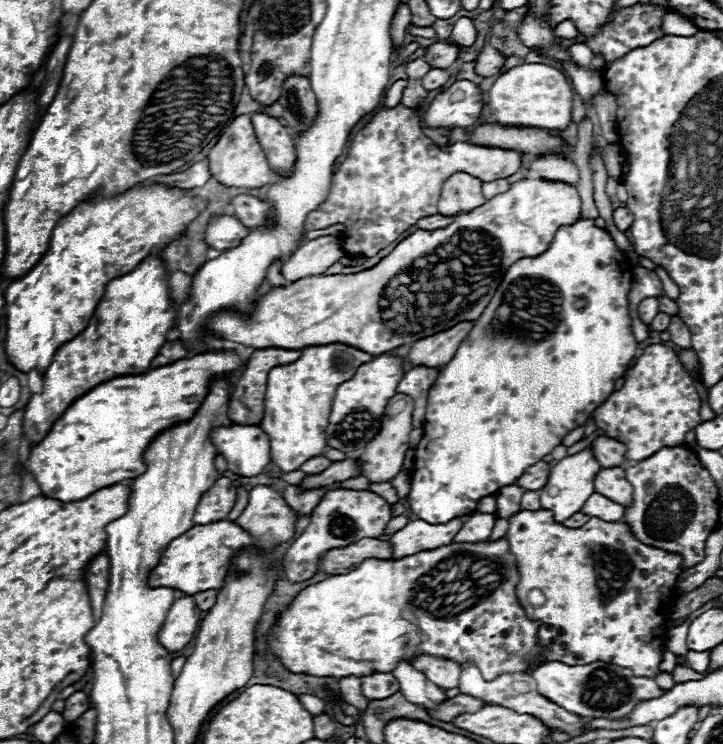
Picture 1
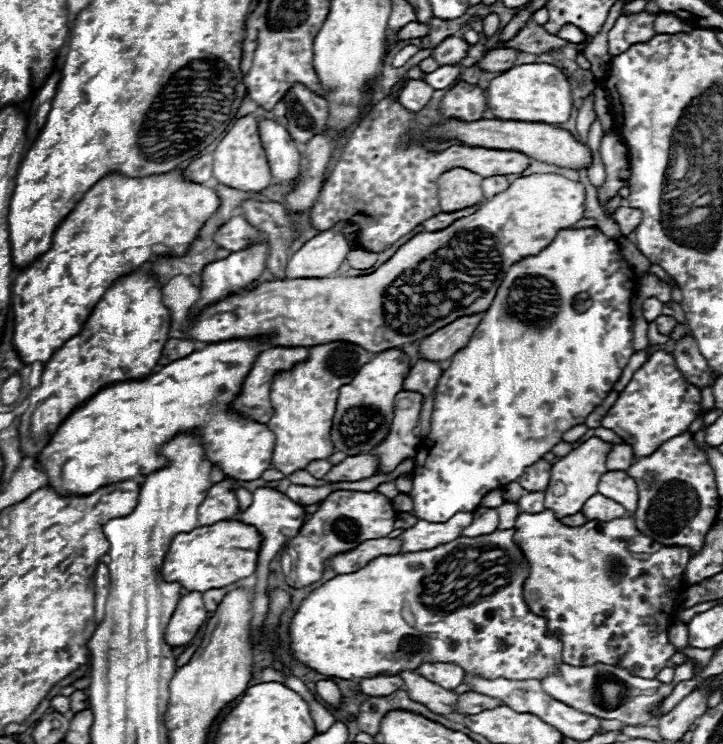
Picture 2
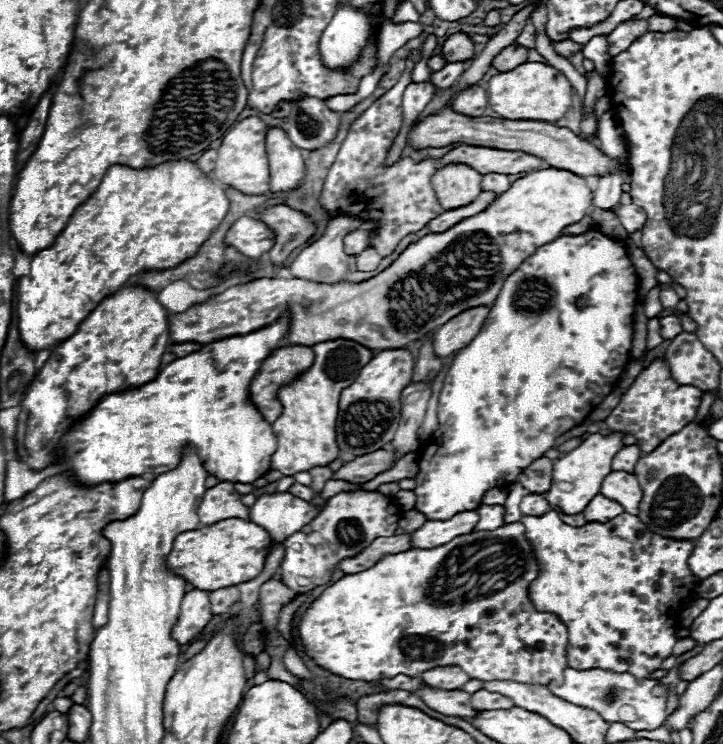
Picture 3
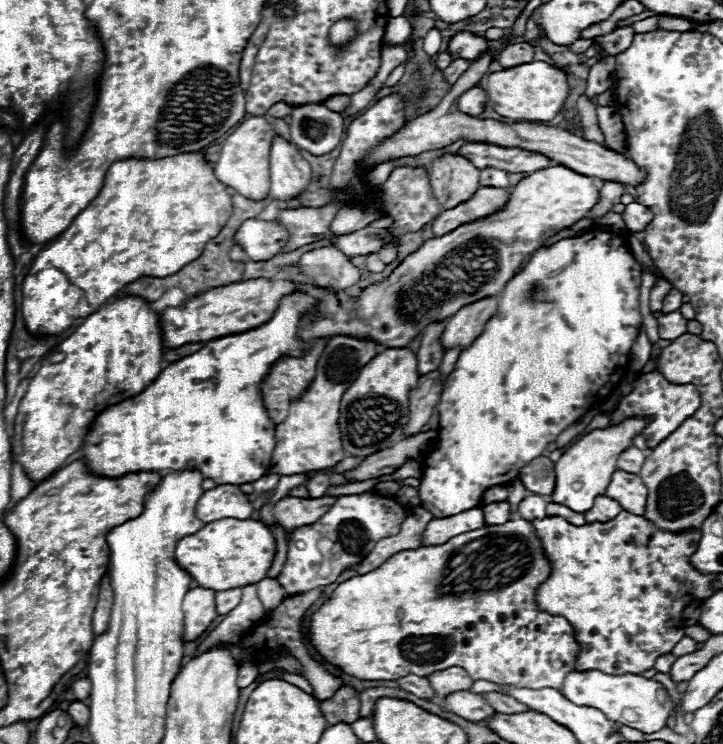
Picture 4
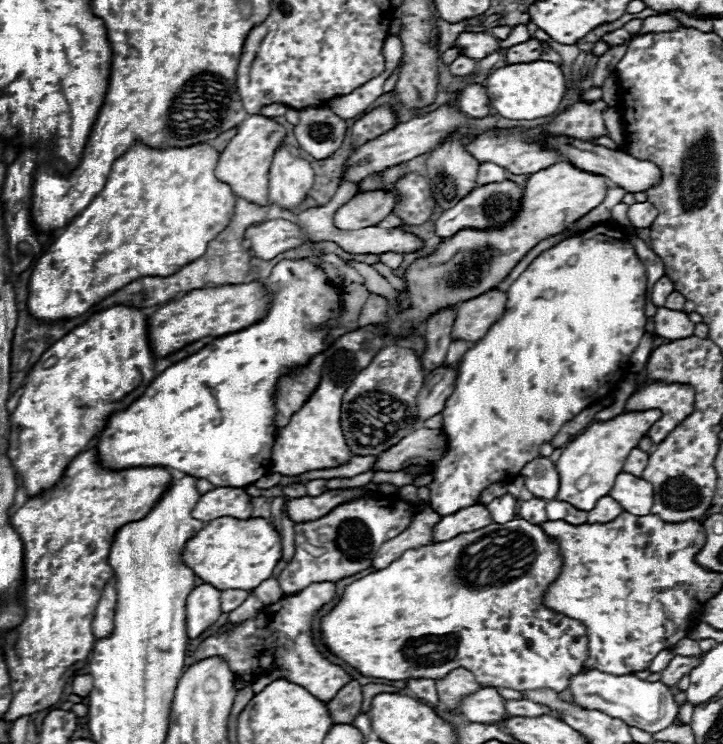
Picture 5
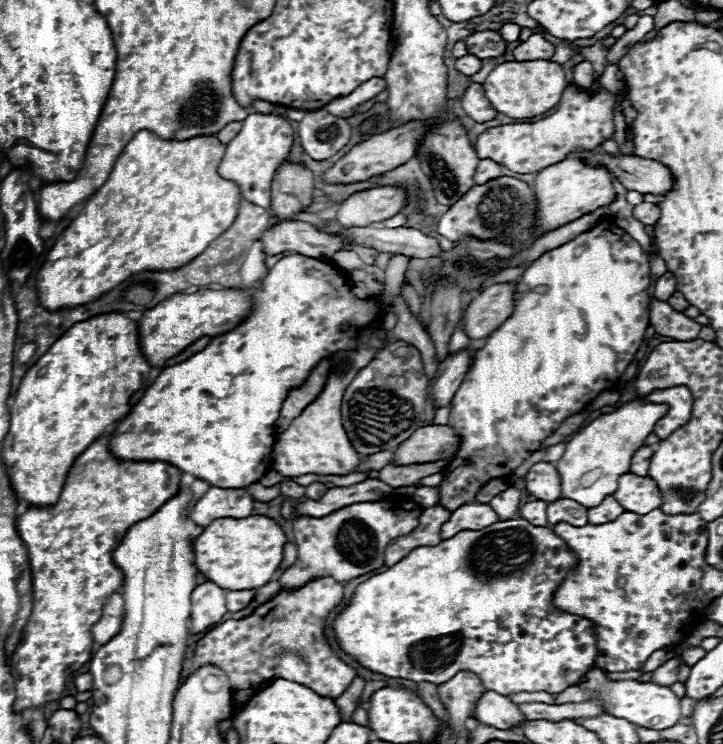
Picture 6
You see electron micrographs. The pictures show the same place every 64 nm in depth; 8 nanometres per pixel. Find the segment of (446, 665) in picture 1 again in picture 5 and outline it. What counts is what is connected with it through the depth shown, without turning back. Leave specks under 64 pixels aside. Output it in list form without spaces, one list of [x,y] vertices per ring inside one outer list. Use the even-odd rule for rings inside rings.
[[[456,668],[448,672],[444,678],[438,678],[434,682],[436,682],[438,700],[442,702],[444,710],[450,710],[450,712],[456,712],[456,704],[460,696],[480,690],[480,684],[476,682],[474,674],[468,672],[466,668]]]

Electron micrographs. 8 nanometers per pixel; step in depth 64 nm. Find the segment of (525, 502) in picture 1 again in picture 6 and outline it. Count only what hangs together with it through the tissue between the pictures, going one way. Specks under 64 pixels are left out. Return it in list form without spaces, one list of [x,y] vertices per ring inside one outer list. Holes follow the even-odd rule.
[[[532,500],[532,502],[526,502],[520,510],[518,510],[518,516],[532,522],[534,526],[548,526],[548,520],[546,520],[546,502],[544,500]]]

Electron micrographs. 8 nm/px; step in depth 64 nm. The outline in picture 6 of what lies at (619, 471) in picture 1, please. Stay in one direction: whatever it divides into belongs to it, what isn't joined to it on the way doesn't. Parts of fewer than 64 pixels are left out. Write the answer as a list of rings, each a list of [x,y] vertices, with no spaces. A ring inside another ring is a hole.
[[[622,474],[618,490],[612,496],[624,506],[626,512],[634,514],[648,514],[648,510],[654,510],[662,502],[656,482],[636,474]]]

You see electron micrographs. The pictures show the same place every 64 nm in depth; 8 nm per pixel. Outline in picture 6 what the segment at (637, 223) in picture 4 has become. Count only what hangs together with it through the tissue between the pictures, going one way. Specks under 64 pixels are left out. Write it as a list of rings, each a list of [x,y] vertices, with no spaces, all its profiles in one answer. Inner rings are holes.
[[[642,202],[642,204],[636,204],[634,210],[632,210],[632,216],[642,222],[644,226],[652,226],[658,218],[660,218],[660,208],[652,202]]]

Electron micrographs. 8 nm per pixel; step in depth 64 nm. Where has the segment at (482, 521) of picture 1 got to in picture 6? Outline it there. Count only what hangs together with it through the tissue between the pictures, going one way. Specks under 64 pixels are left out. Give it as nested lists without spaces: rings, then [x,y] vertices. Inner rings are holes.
[[[508,488],[508,490],[500,492],[498,496],[494,496],[488,504],[492,506],[492,510],[496,510],[496,514],[500,514],[500,520],[512,520],[518,514],[520,490]]]

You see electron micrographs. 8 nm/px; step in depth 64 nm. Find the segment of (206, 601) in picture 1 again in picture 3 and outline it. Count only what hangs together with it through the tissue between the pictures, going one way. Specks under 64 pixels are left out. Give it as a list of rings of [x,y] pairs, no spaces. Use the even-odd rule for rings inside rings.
[[[230,586],[230,588],[220,588],[220,590],[212,590],[208,594],[208,600],[210,600],[210,610],[214,614],[224,614],[230,610],[230,606],[240,598],[240,592],[236,586]]]

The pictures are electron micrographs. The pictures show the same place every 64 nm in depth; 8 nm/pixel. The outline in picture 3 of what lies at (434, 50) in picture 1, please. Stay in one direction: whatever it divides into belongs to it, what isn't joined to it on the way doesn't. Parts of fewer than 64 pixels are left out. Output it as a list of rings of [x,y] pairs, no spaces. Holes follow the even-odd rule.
[[[456,32],[456,34],[448,36],[446,42],[442,44],[440,56],[446,62],[462,62],[462,60],[468,60],[468,58],[474,56],[474,42],[466,34]]]

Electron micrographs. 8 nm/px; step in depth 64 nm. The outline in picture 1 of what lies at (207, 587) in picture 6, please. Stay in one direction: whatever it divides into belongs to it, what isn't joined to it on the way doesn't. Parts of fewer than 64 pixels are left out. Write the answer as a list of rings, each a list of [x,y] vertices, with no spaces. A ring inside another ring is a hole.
[[[184,596],[176,600],[164,618],[164,624],[158,632],[158,642],[170,654],[180,652],[194,638],[200,618],[202,618],[200,610],[192,602],[192,596]]]

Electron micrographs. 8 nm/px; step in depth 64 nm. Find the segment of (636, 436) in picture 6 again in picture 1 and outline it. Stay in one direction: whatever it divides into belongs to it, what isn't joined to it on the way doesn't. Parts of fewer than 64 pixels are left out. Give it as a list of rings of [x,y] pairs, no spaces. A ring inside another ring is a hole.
[[[584,448],[582,452],[578,452],[574,456],[562,458],[550,470],[548,482],[540,490],[540,506],[544,510],[552,510],[554,522],[560,522],[562,524],[566,518],[570,518],[572,514],[580,512],[580,508],[584,506],[584,502],[594,492],[594,476],[598,474],[598,470],[600,470],[600,464],[594,460],[594,456],[592,456],[592,452],[588,448]]]

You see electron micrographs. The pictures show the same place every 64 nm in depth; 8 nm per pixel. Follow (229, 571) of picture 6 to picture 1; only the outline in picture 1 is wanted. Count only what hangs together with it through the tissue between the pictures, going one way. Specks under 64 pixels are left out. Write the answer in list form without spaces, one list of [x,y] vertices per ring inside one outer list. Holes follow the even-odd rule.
[[[218,520],[204,526],[194,526],[182,536],[174,538],[164,550],[158,566],[152,570],[148,578],[150,588],[172,588],[184,594],[198,594],[204,590],[218,590],[224,582],[224,576],[230,568],[230,560],[242,546],[252,546],[250,534],[240,528],[236,522]]]

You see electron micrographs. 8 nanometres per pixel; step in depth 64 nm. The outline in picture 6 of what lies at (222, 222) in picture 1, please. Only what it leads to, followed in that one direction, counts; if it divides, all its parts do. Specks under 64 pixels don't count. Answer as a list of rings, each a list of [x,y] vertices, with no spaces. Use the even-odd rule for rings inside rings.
[[[278,220],[274,228],[266,228],[260,236],[260,244],[266,256],[298,252],[316,260],[328,260],[340,246],[344,246],[340,238],[318,232],[312,224],[294,220]]]

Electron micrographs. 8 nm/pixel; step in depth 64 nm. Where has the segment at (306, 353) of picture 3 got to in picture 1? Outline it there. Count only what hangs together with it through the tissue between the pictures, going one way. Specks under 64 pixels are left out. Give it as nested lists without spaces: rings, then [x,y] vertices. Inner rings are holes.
[[[284,348],[254,350],[250,354],[240,378],[236,380],[236,388],[234,388],[230,410],[228,410],[230,420],[236,424],[246,424],[244,416],[246,416],[246,408],[250,408],[252,418],[250,418],[248,426],[258,424],[264,414],[268,372],[274,366],[284,366],[284,364],[298,360],[300,354],[302,354],[300,350],[284,350]]]

